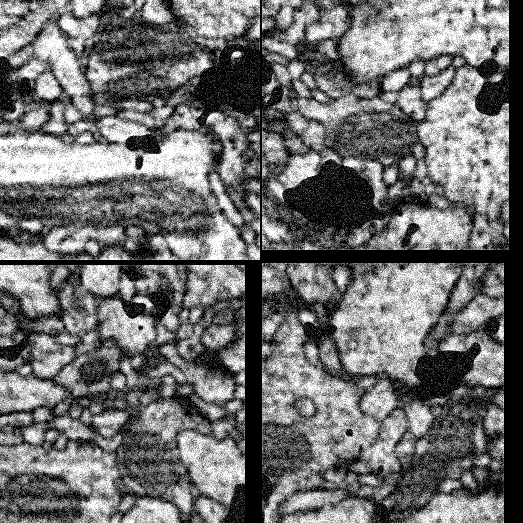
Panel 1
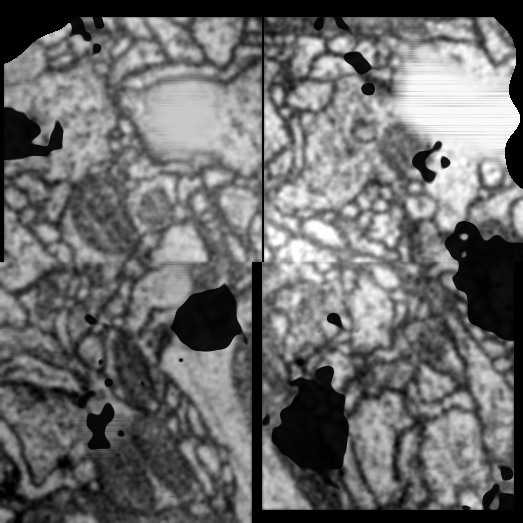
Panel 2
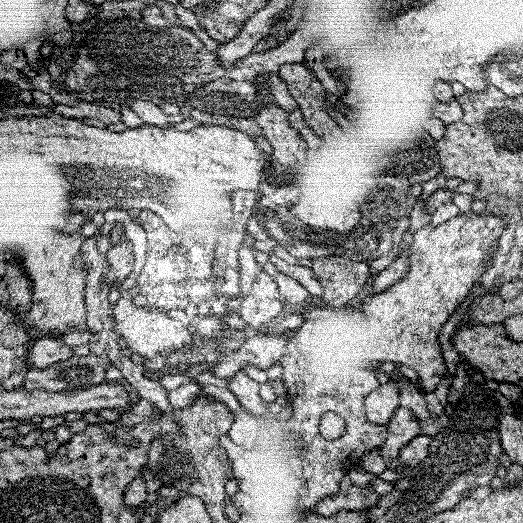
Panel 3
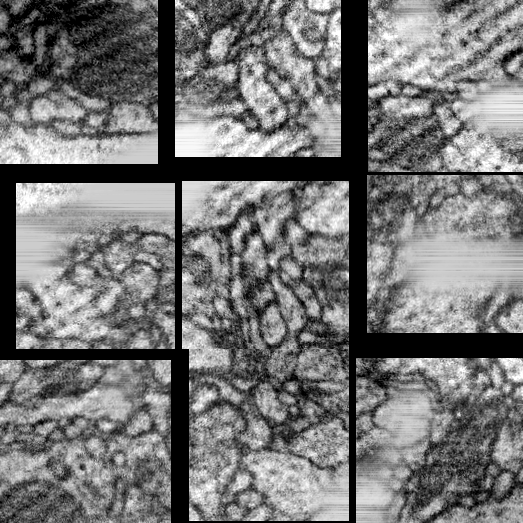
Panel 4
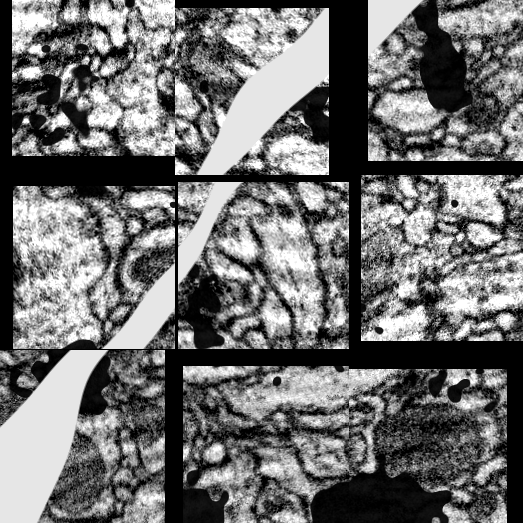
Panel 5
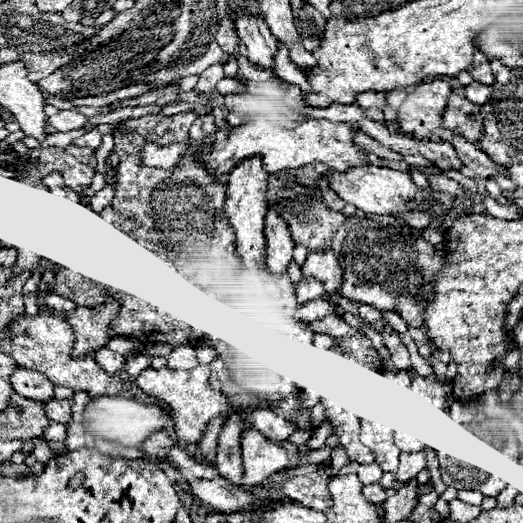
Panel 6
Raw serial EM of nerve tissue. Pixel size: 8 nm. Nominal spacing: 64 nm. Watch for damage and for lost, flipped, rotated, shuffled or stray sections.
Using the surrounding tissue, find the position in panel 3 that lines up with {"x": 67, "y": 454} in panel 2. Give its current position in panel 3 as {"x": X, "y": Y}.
{"x": 187, "y": 11}

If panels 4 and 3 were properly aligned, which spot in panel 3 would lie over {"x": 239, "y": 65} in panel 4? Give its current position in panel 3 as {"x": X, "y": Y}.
{"x": 247, "y": 82}

